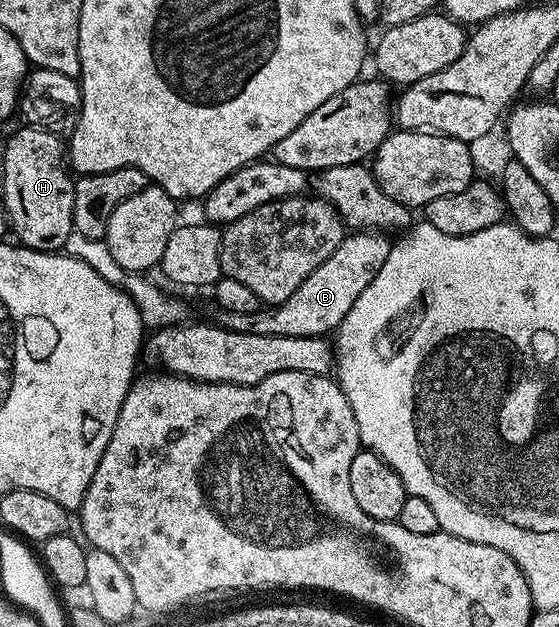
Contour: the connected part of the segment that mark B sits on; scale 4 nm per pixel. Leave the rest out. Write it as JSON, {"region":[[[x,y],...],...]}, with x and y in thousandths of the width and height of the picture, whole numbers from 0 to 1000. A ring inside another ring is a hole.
{"region":[[[683,370],[621,372],[608,396],[601,396],[601,402],[594,402],[594,408],[587,408],[587,415],[580,415],[580,421],[572,421],[572,427],[565,427],[565,434],[558,434],[558,440],[551,440],[551,447],[544,447],[544,453],[537,453],[537,459],[530,459],[530,466],[522,466],[522,472],[515,472],[501,488],[465,491],[456,501],[399,499],[395,518],[422,530],[487,536],[574,539],[596,534],[605,518],[624,504],[644,466],[651,466],[651,459],[673,447],[673,434],[687,427],[687,415],[694,415],[701,391],[699,381],[691,380],[696,378]]]}

